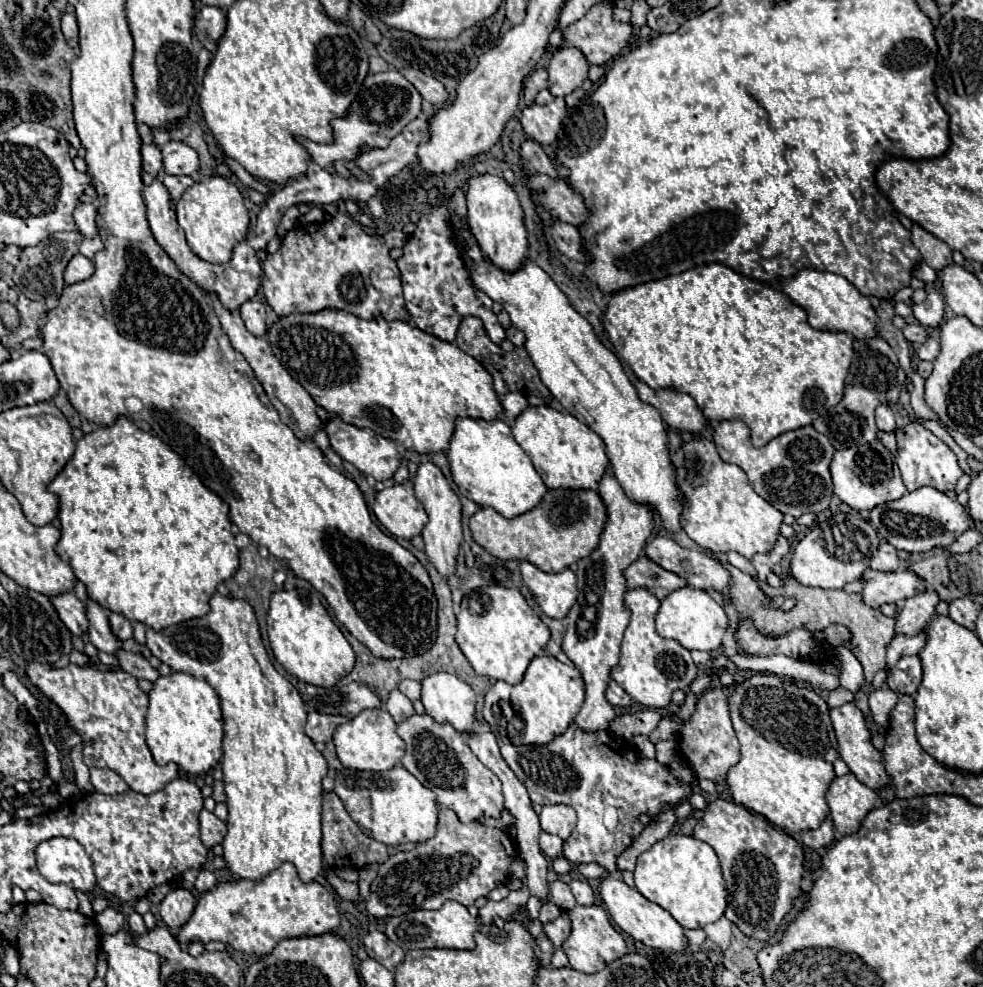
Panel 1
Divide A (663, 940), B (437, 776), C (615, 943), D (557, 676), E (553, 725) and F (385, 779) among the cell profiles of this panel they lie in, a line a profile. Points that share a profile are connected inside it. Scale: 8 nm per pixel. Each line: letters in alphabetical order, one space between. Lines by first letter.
A
B
C
D E
F

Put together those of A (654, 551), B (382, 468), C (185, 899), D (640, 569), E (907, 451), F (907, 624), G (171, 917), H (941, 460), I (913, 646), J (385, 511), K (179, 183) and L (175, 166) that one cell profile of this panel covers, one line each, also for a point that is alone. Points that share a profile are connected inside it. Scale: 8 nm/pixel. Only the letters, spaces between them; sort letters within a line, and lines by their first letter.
A
B
C G
D
E H
F
I
J
K
L

